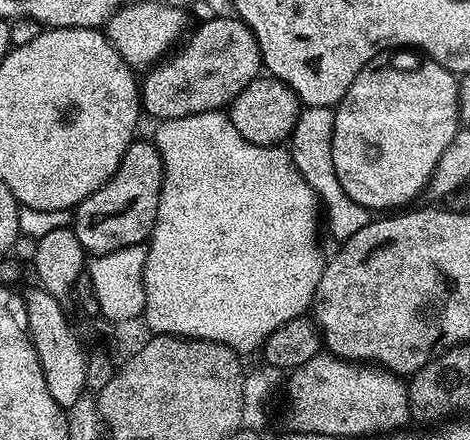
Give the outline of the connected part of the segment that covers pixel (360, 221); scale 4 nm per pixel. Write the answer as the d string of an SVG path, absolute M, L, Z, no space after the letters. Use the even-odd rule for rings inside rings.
M303 106L295 123L294 130L288 138L288 150L296 169L308 181L308 185L318 197L321 210L324 212L324 227L330 230L335 244L347 243L364 225L368 225L372 215L365 207L361 207L344 188L340 186L340 177L336 177L336 165L332 165L332 129L334 128L334 108Z

